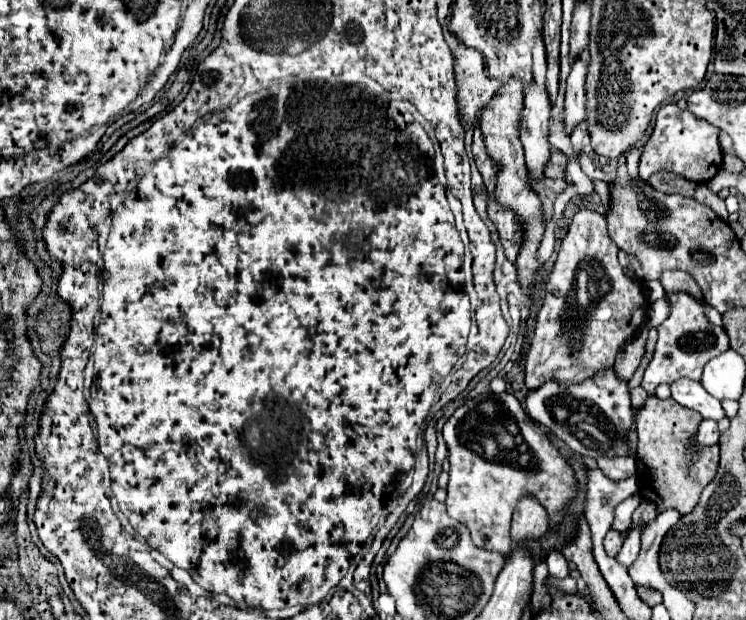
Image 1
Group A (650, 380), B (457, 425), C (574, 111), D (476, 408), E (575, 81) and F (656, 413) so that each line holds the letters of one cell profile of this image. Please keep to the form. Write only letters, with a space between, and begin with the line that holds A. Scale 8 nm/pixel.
A
B D
C E
F

